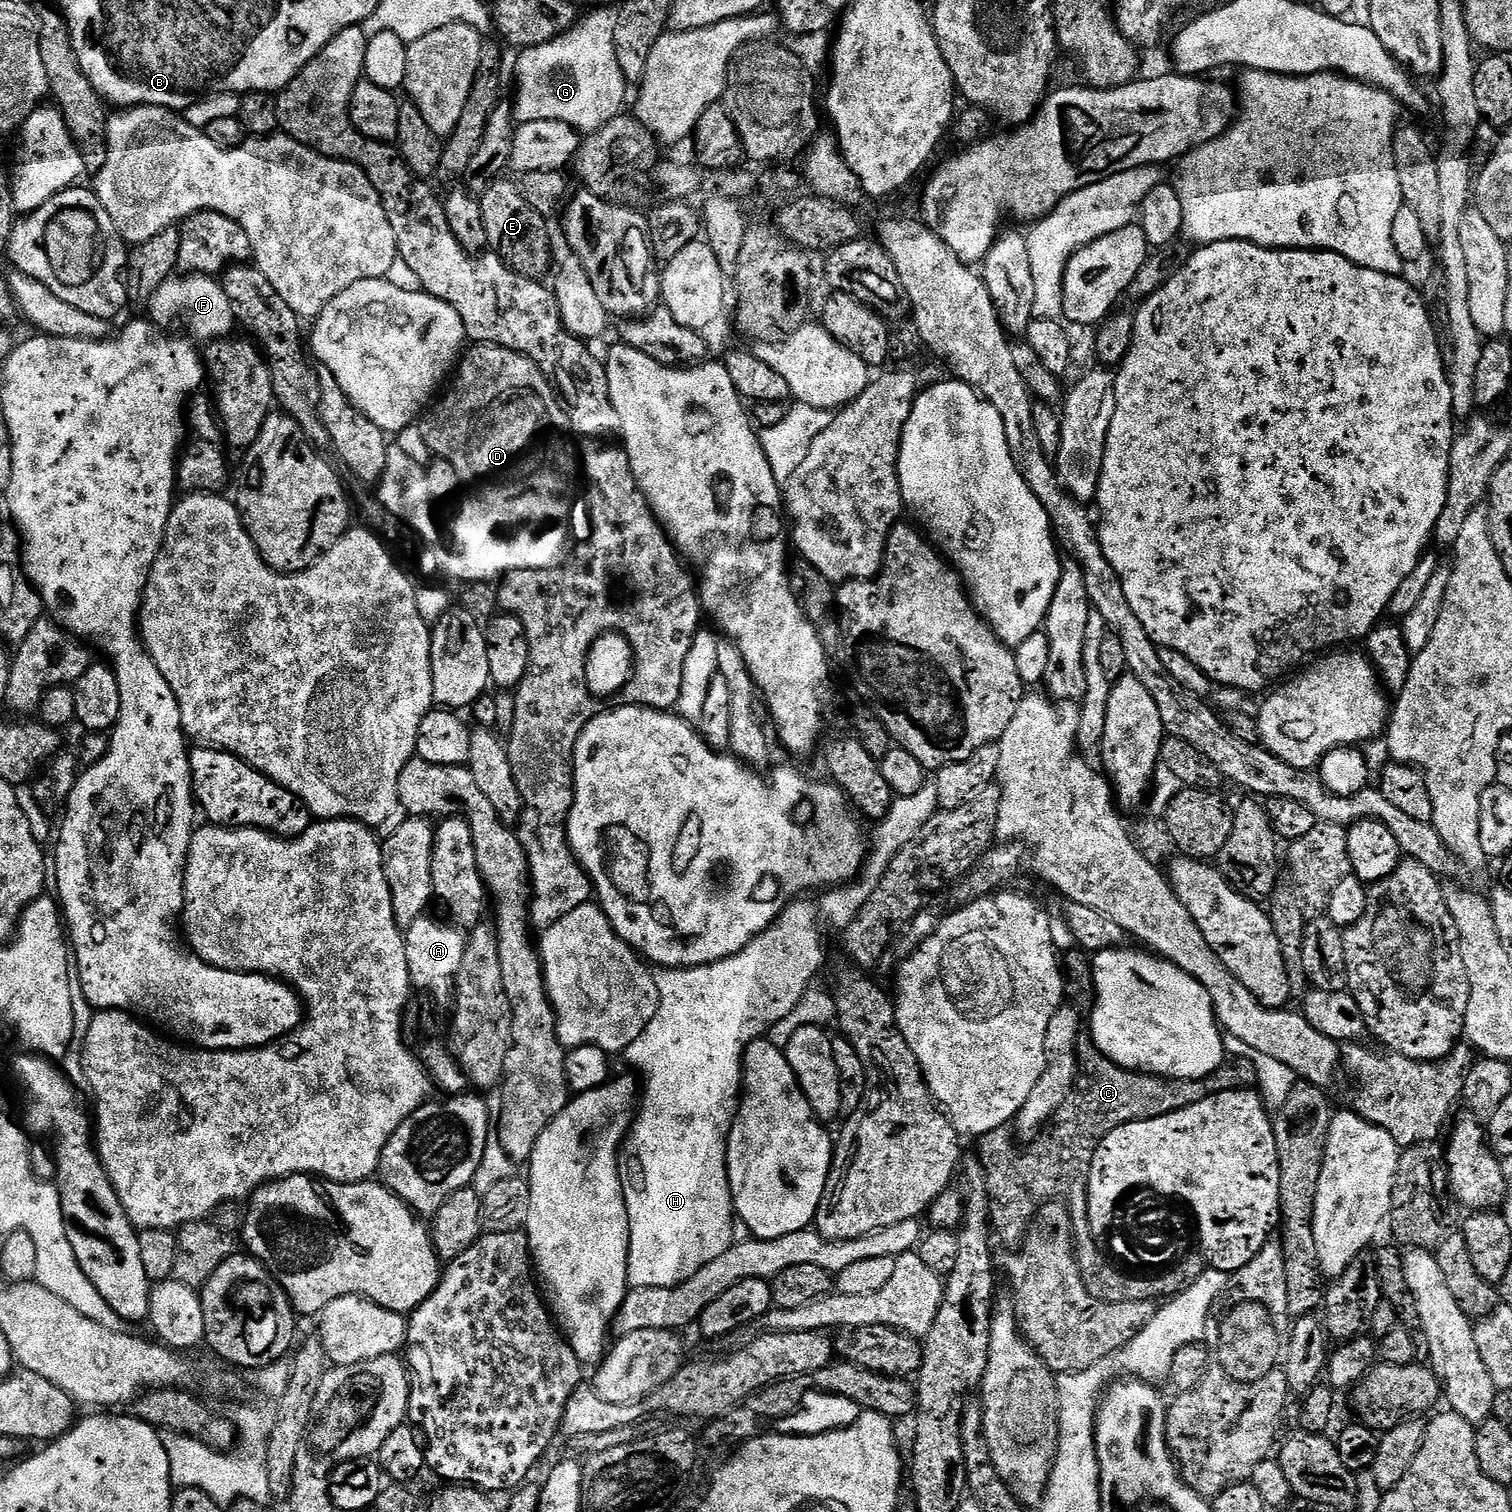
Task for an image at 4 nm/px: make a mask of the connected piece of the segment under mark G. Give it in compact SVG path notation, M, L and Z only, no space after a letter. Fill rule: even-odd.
M615 7L600 8L597 12L590 13L585 20L584 17L577 19L576 25L574 25L569 32L562 33L558 38L554 38L542 46L538 46L537 48L525 48L519 53L520 61L516 64L516 100L514 99L514 115L519 123L525 124L526 122L538 122L539 120L557 120L558 122L566 122L581 133L591 134L595 132L597 128L609 124L613 118L621 115L621 113L625 111L624 88L626 88L626 81L622 70L619 68L618 55L615 53L614 30L616 14L617 9Z

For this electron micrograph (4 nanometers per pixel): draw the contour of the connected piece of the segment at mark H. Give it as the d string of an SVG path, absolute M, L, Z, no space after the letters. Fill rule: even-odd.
M797 898L782 910L782 914L762 934L758 934L738 954L730 958L722 958L713 964L703 964L697 968L660 968L656 972L656 981L660 991L660 1005L650 1018L650 1026L634 1038L634 1042L626 1050L626 1057L637 1068L635 1071L644 1080L642 1084L642 1103L639 1105L636 1119L622 1145L620 1153L620 1181L624 1187L624 1201L630 1222L630 1246L628 1247L628 1282L633 1288L649 1288L650 1286L678 1286L686 1282L702 1266L714 1262L718 1254L722 1254L734 1243L732 1236L732 1220L734 1224L734 1209L732 1206L732 1191L728 1185L728 1133L732 1131L732 1121L735 1120L738 1105L742 1099L742 1081L744 1078L745 1045L755 1040L767 1037L775 1024L780 1024L792 1011L798 1007L799 1023L803 1026L814 1025L827 1027L836 1017L836 1002L832 994L824 990L804 991L812 984L812 979L820 972L824 964L824 936L820 933L820 916L808 898Z

